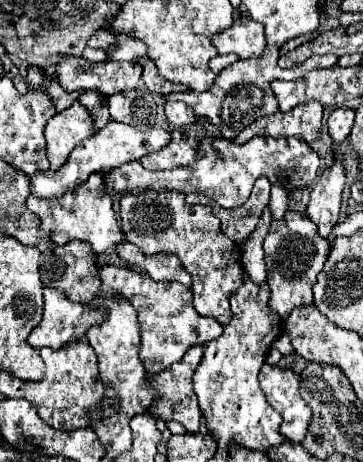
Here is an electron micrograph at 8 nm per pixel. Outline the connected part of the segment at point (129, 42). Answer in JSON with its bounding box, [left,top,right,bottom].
[102,18,148,64]

